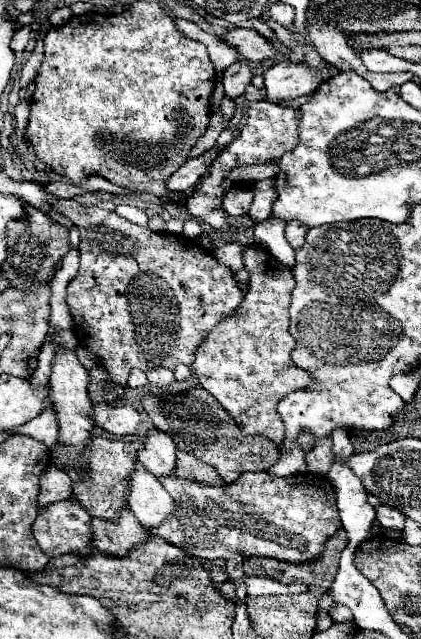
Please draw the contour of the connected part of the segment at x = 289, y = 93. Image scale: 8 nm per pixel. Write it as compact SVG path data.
M303 62L297 64L275 64L271 66L265 76L265 90L269 102L281 102L281 100L293 100L303 94L315 92L321 82L335 76L339 70L317 70Z

